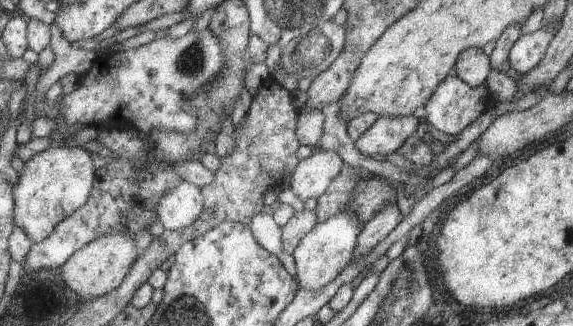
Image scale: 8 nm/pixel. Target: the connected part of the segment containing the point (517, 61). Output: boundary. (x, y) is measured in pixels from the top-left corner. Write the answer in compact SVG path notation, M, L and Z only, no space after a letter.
M539 29L533 33L522 35L510 49L508 62L517 72L526 74L543 59L553 35L556 33Z

